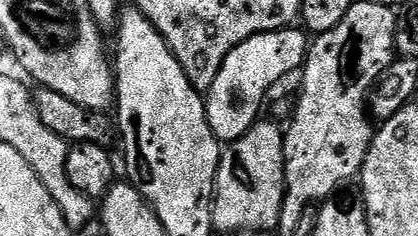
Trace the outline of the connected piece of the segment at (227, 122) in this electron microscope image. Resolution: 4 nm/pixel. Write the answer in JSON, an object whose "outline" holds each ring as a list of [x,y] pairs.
{"outline":[[[293,25],[254,35],[228,53],[204,97],[210,129],[221,143],[230,144],[251,129],[259,120],[258,113],[268,91],[288,73],[296,73],[305,64],[309,46],[309,34]]]}

